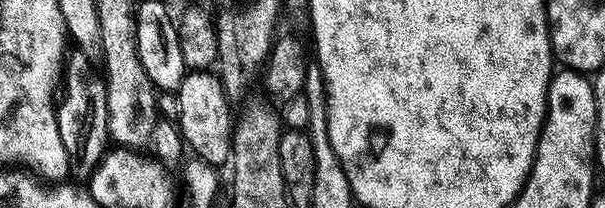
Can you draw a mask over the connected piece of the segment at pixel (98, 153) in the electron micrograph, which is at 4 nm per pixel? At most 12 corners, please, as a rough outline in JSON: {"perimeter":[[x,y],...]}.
{"perimeter":[[78,49],[57,105],[69,178],[88,183],[110,149],[102,71]]}

